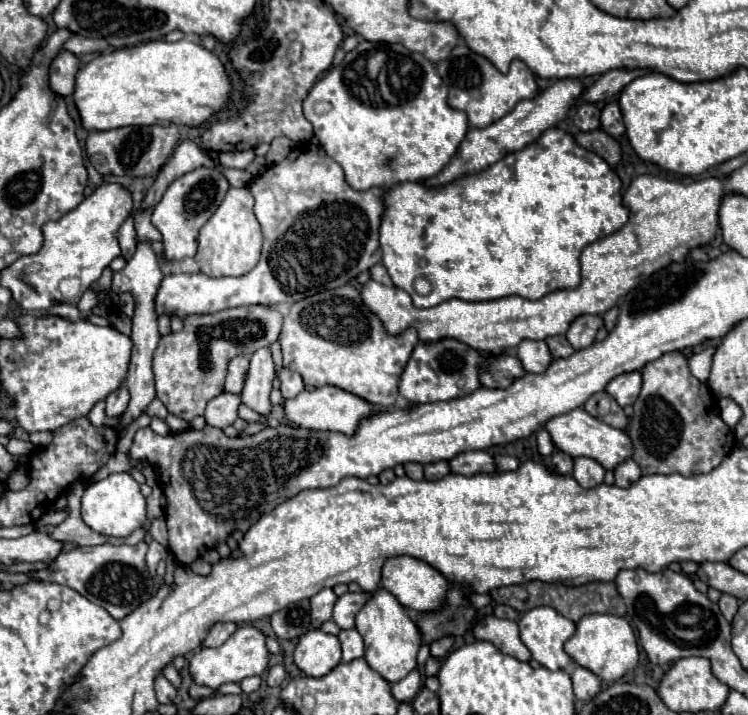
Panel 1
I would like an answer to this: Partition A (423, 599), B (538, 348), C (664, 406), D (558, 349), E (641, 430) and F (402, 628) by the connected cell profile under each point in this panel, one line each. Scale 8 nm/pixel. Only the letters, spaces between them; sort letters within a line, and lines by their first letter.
A
B
C E
D
F

